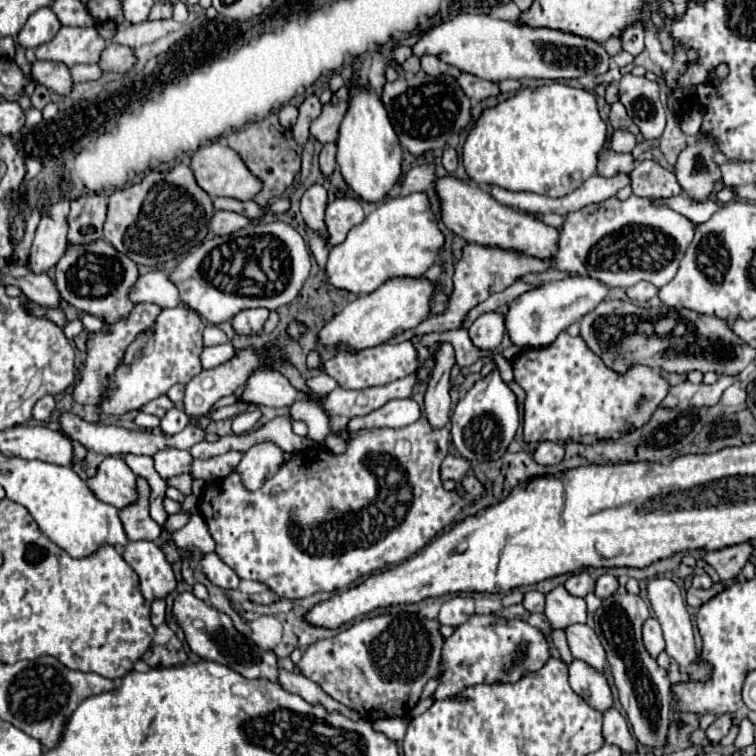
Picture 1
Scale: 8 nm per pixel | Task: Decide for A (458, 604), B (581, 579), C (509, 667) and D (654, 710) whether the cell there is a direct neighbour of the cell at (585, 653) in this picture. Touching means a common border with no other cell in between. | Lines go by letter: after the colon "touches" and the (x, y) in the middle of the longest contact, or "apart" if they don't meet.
A: apart
B: apart
C: apart
D: touches (603, 648)

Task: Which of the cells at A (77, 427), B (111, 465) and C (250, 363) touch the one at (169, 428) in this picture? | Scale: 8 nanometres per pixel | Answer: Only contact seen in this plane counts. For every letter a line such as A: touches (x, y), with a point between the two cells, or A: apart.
A: touches (173, 434)
B: apart
C: touches (186, 410)

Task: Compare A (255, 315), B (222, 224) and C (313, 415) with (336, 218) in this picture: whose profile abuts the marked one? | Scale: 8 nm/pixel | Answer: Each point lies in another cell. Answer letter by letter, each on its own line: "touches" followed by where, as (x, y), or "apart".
A: apart
B: apart
C: apart

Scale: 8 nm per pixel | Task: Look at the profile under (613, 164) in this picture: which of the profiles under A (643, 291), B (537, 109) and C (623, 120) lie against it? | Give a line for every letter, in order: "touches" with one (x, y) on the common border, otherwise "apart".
A: apart
B: touches (597, 157)
C: apart

